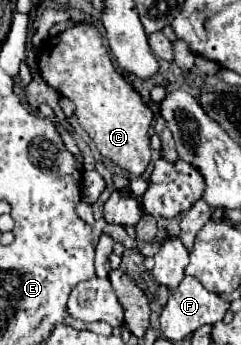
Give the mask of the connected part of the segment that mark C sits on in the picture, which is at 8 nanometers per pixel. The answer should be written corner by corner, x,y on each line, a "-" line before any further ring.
77,23
57,35
45,63
39,63
41,77
63,97
75,103
75,117
95,143
97,151
121,169
139,177
151,161
149,129
153,111
143,105
139,93
115,71
101,33
93,23

